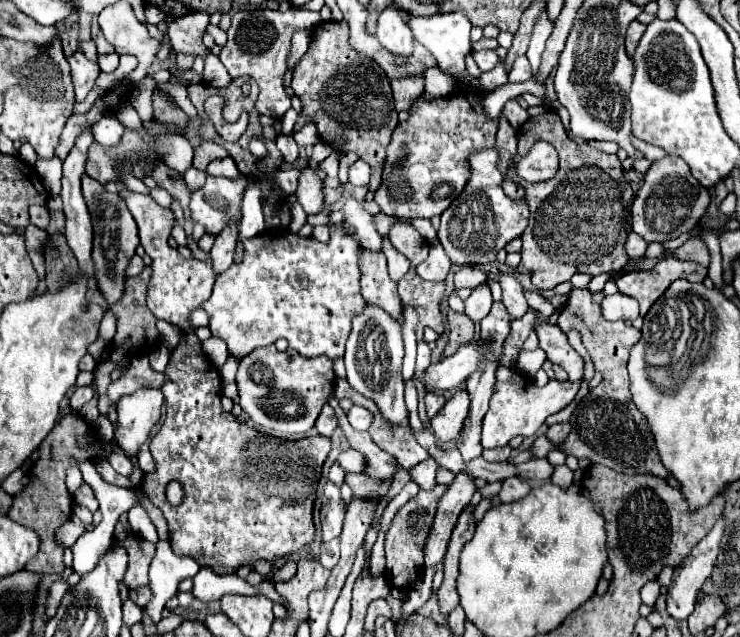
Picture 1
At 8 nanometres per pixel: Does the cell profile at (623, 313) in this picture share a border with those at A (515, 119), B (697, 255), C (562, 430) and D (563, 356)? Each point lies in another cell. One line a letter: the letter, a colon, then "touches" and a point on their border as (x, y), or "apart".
A: apart
B: apart
C: apart
D: apart

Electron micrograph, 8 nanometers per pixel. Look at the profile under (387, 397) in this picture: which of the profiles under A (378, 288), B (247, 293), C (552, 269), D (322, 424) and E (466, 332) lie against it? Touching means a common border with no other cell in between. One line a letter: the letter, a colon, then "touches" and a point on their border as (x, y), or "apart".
A: touches (382, 308)
B: touches (351, 326)
C: apart
D: apart
E: apart

